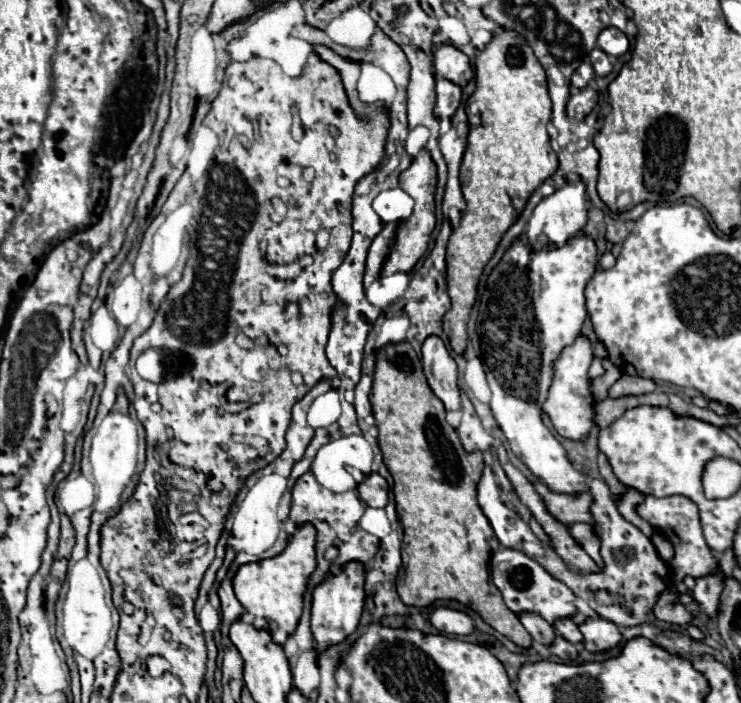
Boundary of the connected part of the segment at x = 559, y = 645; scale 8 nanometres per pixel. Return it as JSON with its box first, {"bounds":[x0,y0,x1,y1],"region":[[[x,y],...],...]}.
{"bounds":[550,636,578,662],"region":[[[556,636],[554,644],[550,646],[550,652],[554,656],[562,658],[564,662],[570,662],[570,660],[576,660],[578,658],[578,648],[572,642],[568,642],[566,638],[562,638],[562,636]]]}

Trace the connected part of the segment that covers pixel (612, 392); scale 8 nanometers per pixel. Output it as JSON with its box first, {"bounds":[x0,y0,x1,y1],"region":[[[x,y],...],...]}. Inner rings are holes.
{"bounds":[608,374,656,398],"region":[[[623,374],[622,378],[615,382],[608,391],[610,398],[622,396],[638,396],[648,394],[655,390],[656,384],[653,380]]]}

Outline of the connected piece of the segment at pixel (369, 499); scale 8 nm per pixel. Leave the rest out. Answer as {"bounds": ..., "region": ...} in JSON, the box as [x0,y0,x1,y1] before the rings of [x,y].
{"bounds":[358,474,388,508],"region":[[[380,474],[364,476],[358,484],[358,496],[366,506],[384,508],[388,504],[388,484]]]}

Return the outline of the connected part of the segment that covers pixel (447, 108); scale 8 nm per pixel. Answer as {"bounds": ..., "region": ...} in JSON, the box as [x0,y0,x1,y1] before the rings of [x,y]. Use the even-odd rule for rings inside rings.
{"bounds":[434,80,462,120],"region":[[[438,80],[436,82],[436,104],[434,104],[434,116],[438,120],[442,118],[452,118],[454,112],[460,106],[460,94],[462,88],[448,82],[448,80]]]}

